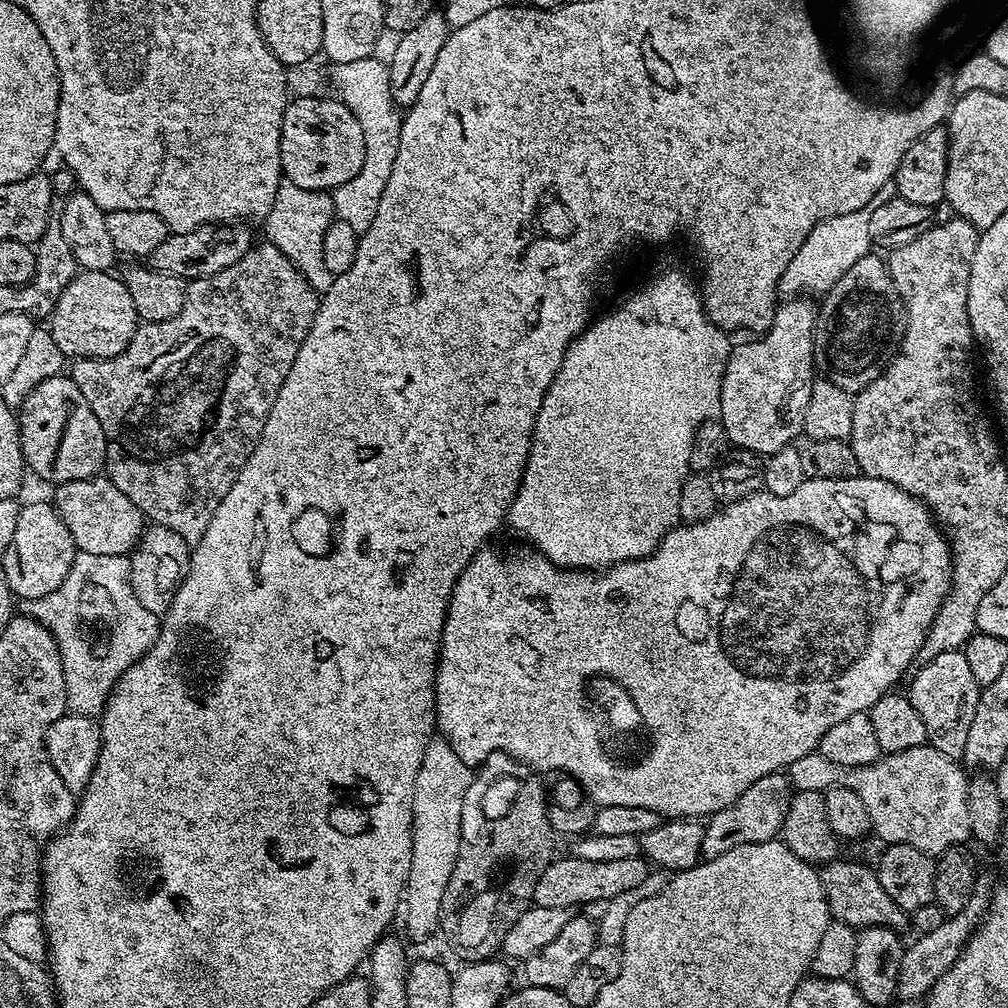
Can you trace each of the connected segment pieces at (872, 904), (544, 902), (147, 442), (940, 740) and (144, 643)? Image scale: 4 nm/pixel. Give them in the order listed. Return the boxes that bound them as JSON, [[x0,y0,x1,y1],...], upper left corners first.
[[819,858,909,930],[532,856,650,910],[70,242,321,546],[906,650,982,761],[27,551,160,717]]

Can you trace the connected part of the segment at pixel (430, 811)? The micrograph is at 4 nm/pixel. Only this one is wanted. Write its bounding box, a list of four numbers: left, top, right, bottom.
[402,738,473,940]

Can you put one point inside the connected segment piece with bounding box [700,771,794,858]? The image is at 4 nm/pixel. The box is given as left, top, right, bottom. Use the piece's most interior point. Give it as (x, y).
(757, 816)

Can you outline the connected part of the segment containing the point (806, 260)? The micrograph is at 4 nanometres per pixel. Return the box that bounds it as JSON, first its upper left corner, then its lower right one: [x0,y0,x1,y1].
[779,207,873,294]

